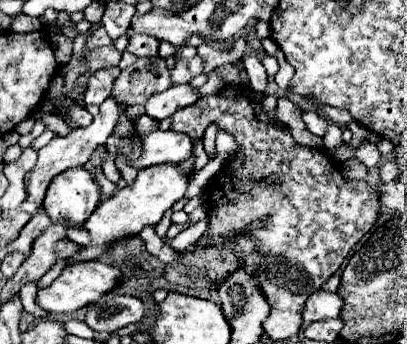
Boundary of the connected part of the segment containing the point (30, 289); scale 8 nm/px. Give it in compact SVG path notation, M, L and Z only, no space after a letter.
M28 281L28 283L24 283L24 287L20 289L22 305L24 305L24 309L26 309L28 313L32 313L34 317L46 317L48 313L44 313L44 311L36 305L36 301L34 301L36 293L38 293L38 281Z

